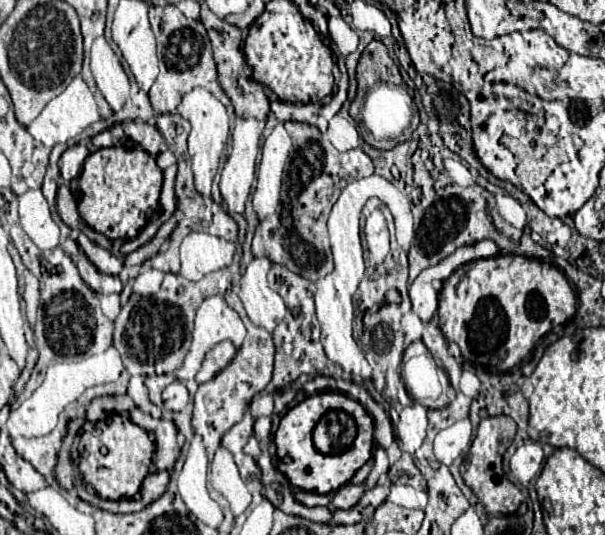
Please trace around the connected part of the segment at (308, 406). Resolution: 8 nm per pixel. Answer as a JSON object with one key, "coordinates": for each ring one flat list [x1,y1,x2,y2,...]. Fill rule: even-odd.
{"coordinates":[[332,391,312,395,312,397,304,399,302,403,298,403,296,407,292,407,282,417,282,421,280,421,280,425,274,433,278,469,290,479,292,485,296,485,304,491,334,493,342,485,346,485,354,477,354,473,372,457,372,449,374,449,372,429,374,429,374,421,358,401,352,401,346,395,332,393],[328,411,344,411,356,423,356,431,352,433,352,439,348,441,348,447,340,453,334,453,334,455,320,453,312,443,312,431,314,431,316,423,322,419,322,415,326,415]]}

